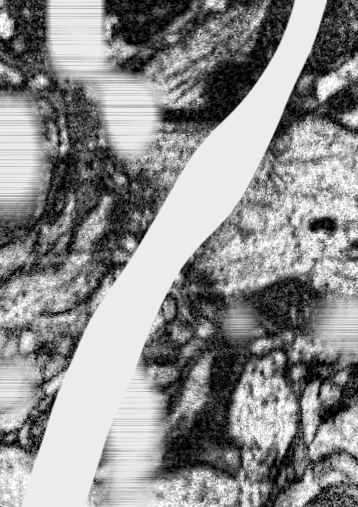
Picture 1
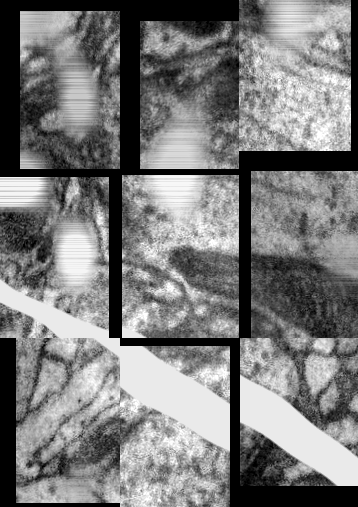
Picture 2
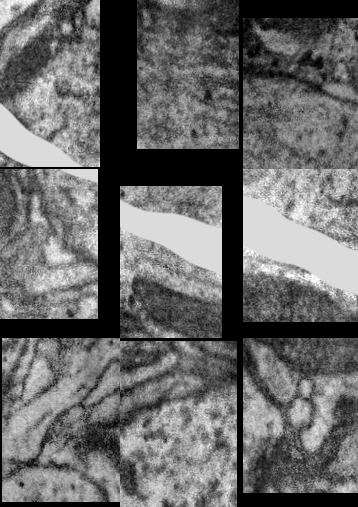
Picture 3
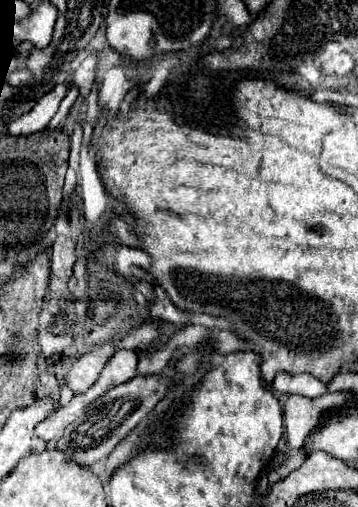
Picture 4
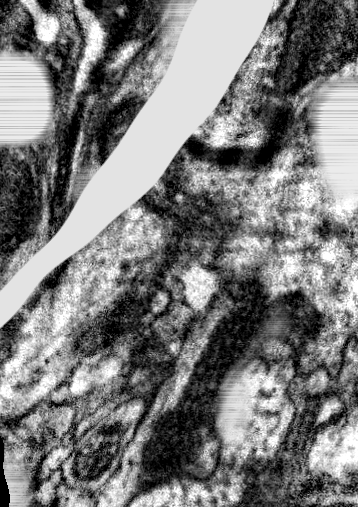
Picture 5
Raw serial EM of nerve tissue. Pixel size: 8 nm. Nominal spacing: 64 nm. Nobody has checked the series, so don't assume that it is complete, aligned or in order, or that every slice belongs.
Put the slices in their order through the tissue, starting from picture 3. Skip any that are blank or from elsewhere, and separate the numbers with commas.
3, 2, 4, 1, 5

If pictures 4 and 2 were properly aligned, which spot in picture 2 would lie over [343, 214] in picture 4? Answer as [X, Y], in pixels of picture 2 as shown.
[357, 199]

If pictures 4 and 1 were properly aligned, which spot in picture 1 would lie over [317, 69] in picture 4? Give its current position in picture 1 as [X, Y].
[331, 76]

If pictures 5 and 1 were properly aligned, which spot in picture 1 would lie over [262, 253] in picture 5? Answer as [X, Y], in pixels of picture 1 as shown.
[262, 249]

